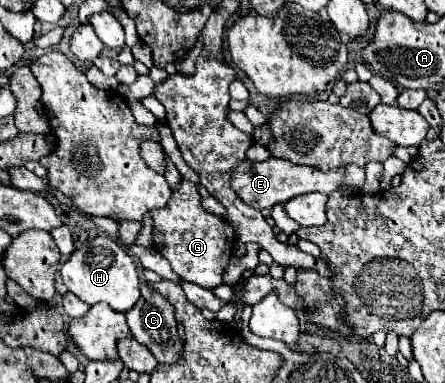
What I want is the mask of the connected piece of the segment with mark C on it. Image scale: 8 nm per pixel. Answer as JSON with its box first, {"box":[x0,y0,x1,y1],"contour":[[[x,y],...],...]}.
{"box":[126,282,184,364],"contour":[[[142,282],[142,296],[140,300],[132,306],[132,310],[128,310],[126,318],[128,318],[128,326],[132,336],[144,344],[160,364],[174,364],[184,356],[184,340],[178,336],[176,330],[176,318],[174,318],[174,308],[170,306],[170,302],[166,302],[158,292],[150,290],[146,282]]]}

